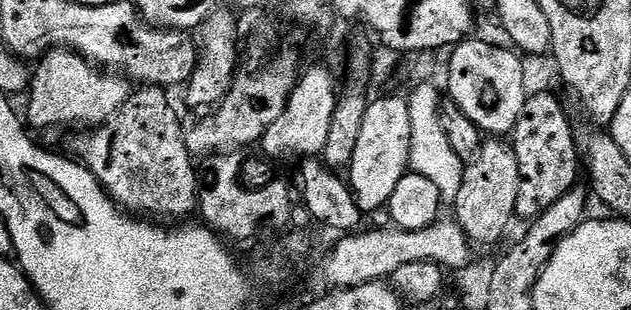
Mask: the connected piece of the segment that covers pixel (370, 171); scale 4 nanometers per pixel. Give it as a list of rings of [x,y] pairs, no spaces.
[[[385,96],[372,99],[359,130],[358,145],[347,169],[347,182],[363,214],[381,211],[410,169],[411,114],[406,97]]]

